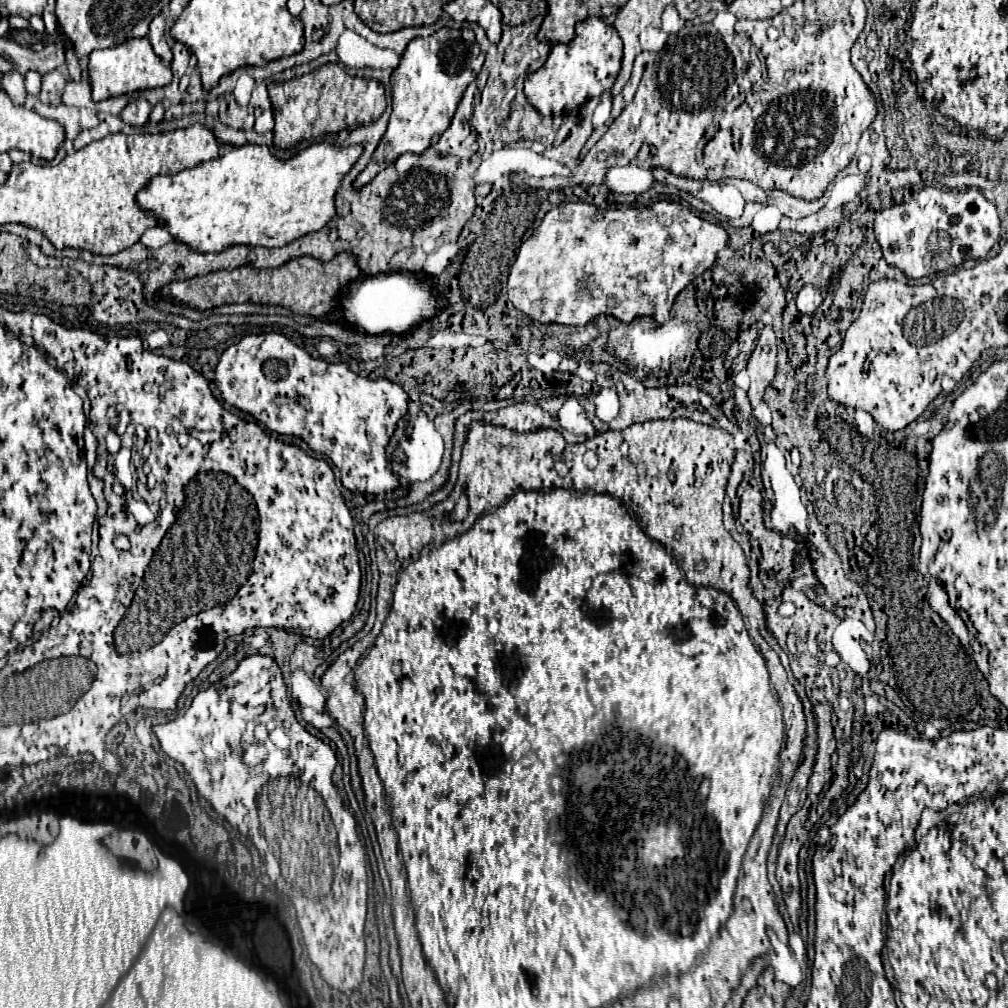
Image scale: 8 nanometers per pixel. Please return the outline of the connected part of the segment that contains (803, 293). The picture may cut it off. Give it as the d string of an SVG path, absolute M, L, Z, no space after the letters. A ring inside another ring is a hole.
M806 284L800 292L798 292L798 296L796 296L796 306L798 306L798 310L802 312L802 314L814 314L816 312L816 308L822 304L822 294L820 294L820 290L816 288L816 286L812 286L812 284Z

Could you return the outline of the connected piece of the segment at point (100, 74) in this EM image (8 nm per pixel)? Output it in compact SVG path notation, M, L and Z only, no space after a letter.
M146 38L128 40L120 46L92 52L88 72L90 72L94 102L100 102L110 96L118 96L118 94L130 94L136 90L168 86L172 82L172 70L160 60L160 56L156 56L156 52L152 52L152 46L148 44Z

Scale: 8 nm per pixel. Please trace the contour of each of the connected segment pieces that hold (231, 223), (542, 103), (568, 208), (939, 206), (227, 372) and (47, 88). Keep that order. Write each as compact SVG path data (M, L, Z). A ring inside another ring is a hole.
M326 140L298 150L290 158L276 158L268 146L236 146L218 160L202 162L174 176L156 176L138 192L138 204L164 220L170 234L198 252L220 252L234 244L246 246L286 246L300 236L322 230L336 216L336 192L342 178L364 152L362 144L338 146Z
M592 16L576 24L576 38L568 44L552 44L548 60L540 70L530 74L524 82L524 94L530 104L544 116L560 114L562 110L576 110L586 100L608 92L622 64L622 40L614 26L608 26L604 18Z
M586 202L560 204L544 216L542 224L520 246L520 250L516 254L516 262L512 264L510 276L508 276L508 298L514 304L514 308L518 308L520 312L524 312L526 316L530 316L534 322L540 322L540 324L552 324L554 322L554 324L584 326L584 324L588 324L590 320L594 320L596 316L602 316L602 314L610 314L610 316L614 316L622 322L632 322L634 316L652 316L658 322L666 322L676 294L680 290L684 290L704 270L714 266L714 262L718 258L718 252L728 244L728 238L730 238L728 232L720 224L706 222L706 220L694 216L690 210L686 210L686 208L682 208L680 204L674 204L674 202L656 202L648 208L618 208L618 210L600 210L600 208L596 208L592 204L586 204Z
M926 186L918 192L914 192L910 202L902 202L888 210L882 210L876 216L874 234L884 252L884 260L890 266L900 268L908 278L924 278L930 274L954 270L964 260L984 258L1000 236L1000 218L998 218L996 206L992 202L988 202L978 188L950 190L950 188Z
M248 334L238 344L226 348L216 366L216 386L230 406L254 416L268 430L284 436L302 438L316 454L332 460L340 468L342 484L350 492L384 494L400 488L398 476L390 470L386 446L410 406L408 392L388 378L362 378L346 362L326 362L310 356L282 334Z
M52 70L42 76L42 90L40 90L40 100L46 104L60 104L62 92L66 86L66 78L62 76L60 70Z

